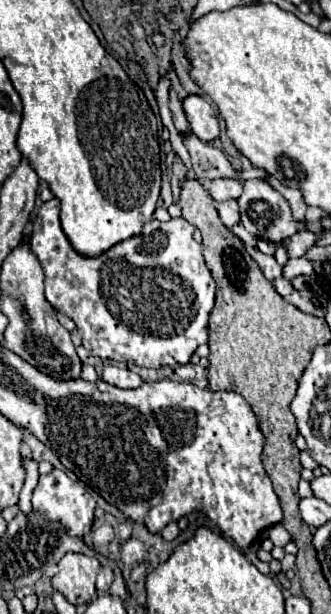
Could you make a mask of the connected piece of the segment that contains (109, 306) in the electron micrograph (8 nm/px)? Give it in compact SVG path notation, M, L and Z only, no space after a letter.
M52 198L50 202L44 202L42 208L38 210L38 216L34 220L34 232L30 238L30 250L34 252L34 256L38 258L42 270L44 270L44 286L46 286L46 300L54 306L54 310L70 316L78 328L78 332L82 334L82 346L92 354L98 356L102 360L118 360L118 362L134 362L138 366L144 368L162 368L162 366L176 366L176 364L188 364L192 354L196 352L196 348L200 344L208 342L208 316L212 312L214 306L214 292L216 292L216 284L214 278L208 270L208 266L204 264L202 258L202 246L194 242L192 232L194 226L190 222L186 222L184 218L172 218L170 222L158 222L156 218L152 222L146 222L144 226L144 234L130 238L128 242L120 242L120 246L112 246L112 250L108 250L108 254L104 254L104 258L80 258L80 254L76 254L66 238L66 234L62 232L60 220L58 220L58 212L60 212L60 200Z

